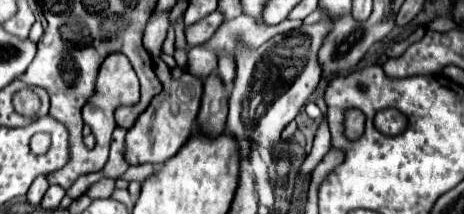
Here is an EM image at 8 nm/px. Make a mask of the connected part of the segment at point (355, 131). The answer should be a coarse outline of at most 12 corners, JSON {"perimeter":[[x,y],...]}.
{"perimeter":[[346,109],[344,135],[356,141],[364,133],[364,115]]}

